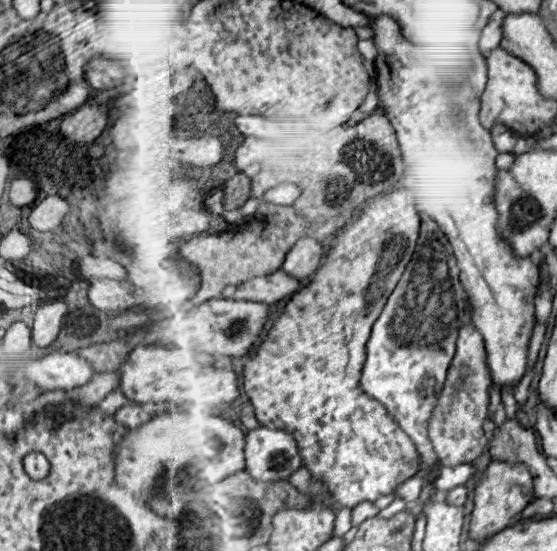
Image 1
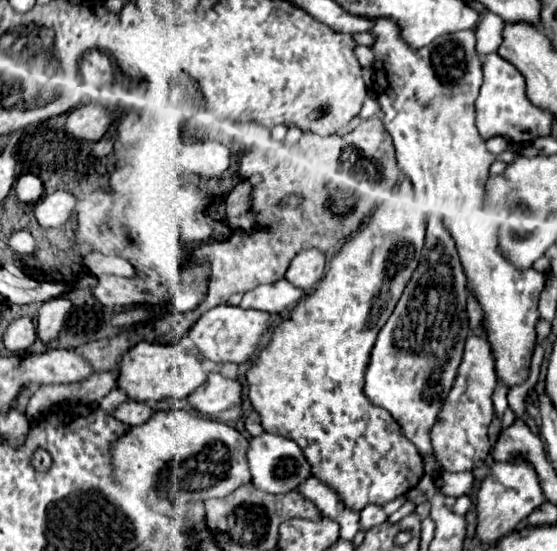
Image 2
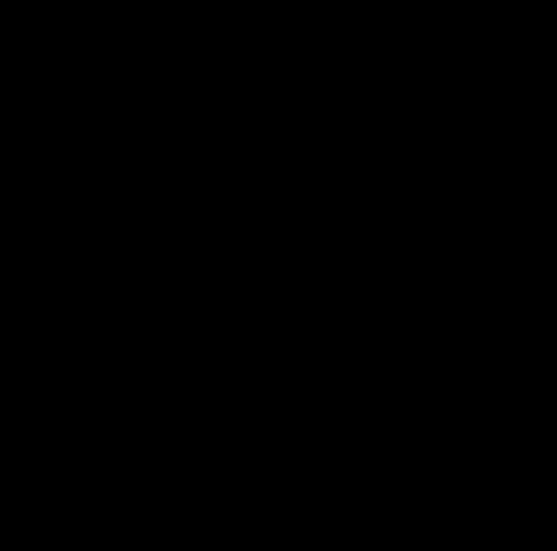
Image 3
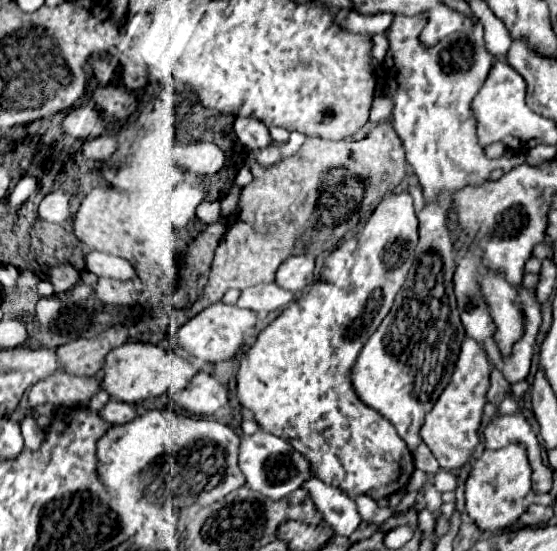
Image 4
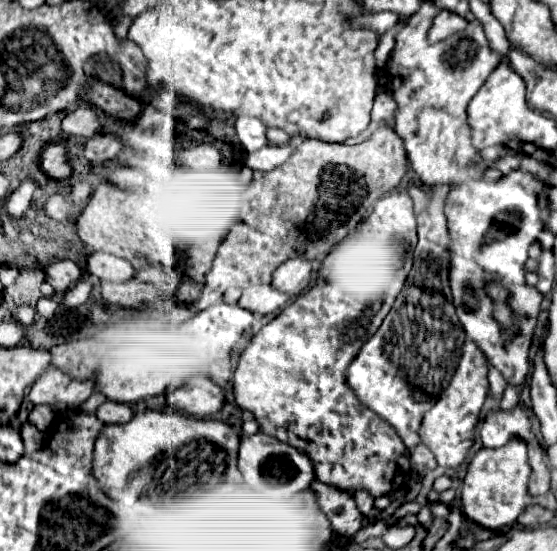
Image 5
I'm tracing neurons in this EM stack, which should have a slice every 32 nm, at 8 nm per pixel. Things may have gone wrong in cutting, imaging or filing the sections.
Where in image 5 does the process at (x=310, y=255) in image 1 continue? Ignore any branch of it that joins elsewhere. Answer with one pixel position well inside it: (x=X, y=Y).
(x=293, y=277)

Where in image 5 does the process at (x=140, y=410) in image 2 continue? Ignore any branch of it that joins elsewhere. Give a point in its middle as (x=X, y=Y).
(x=112, y=413)

